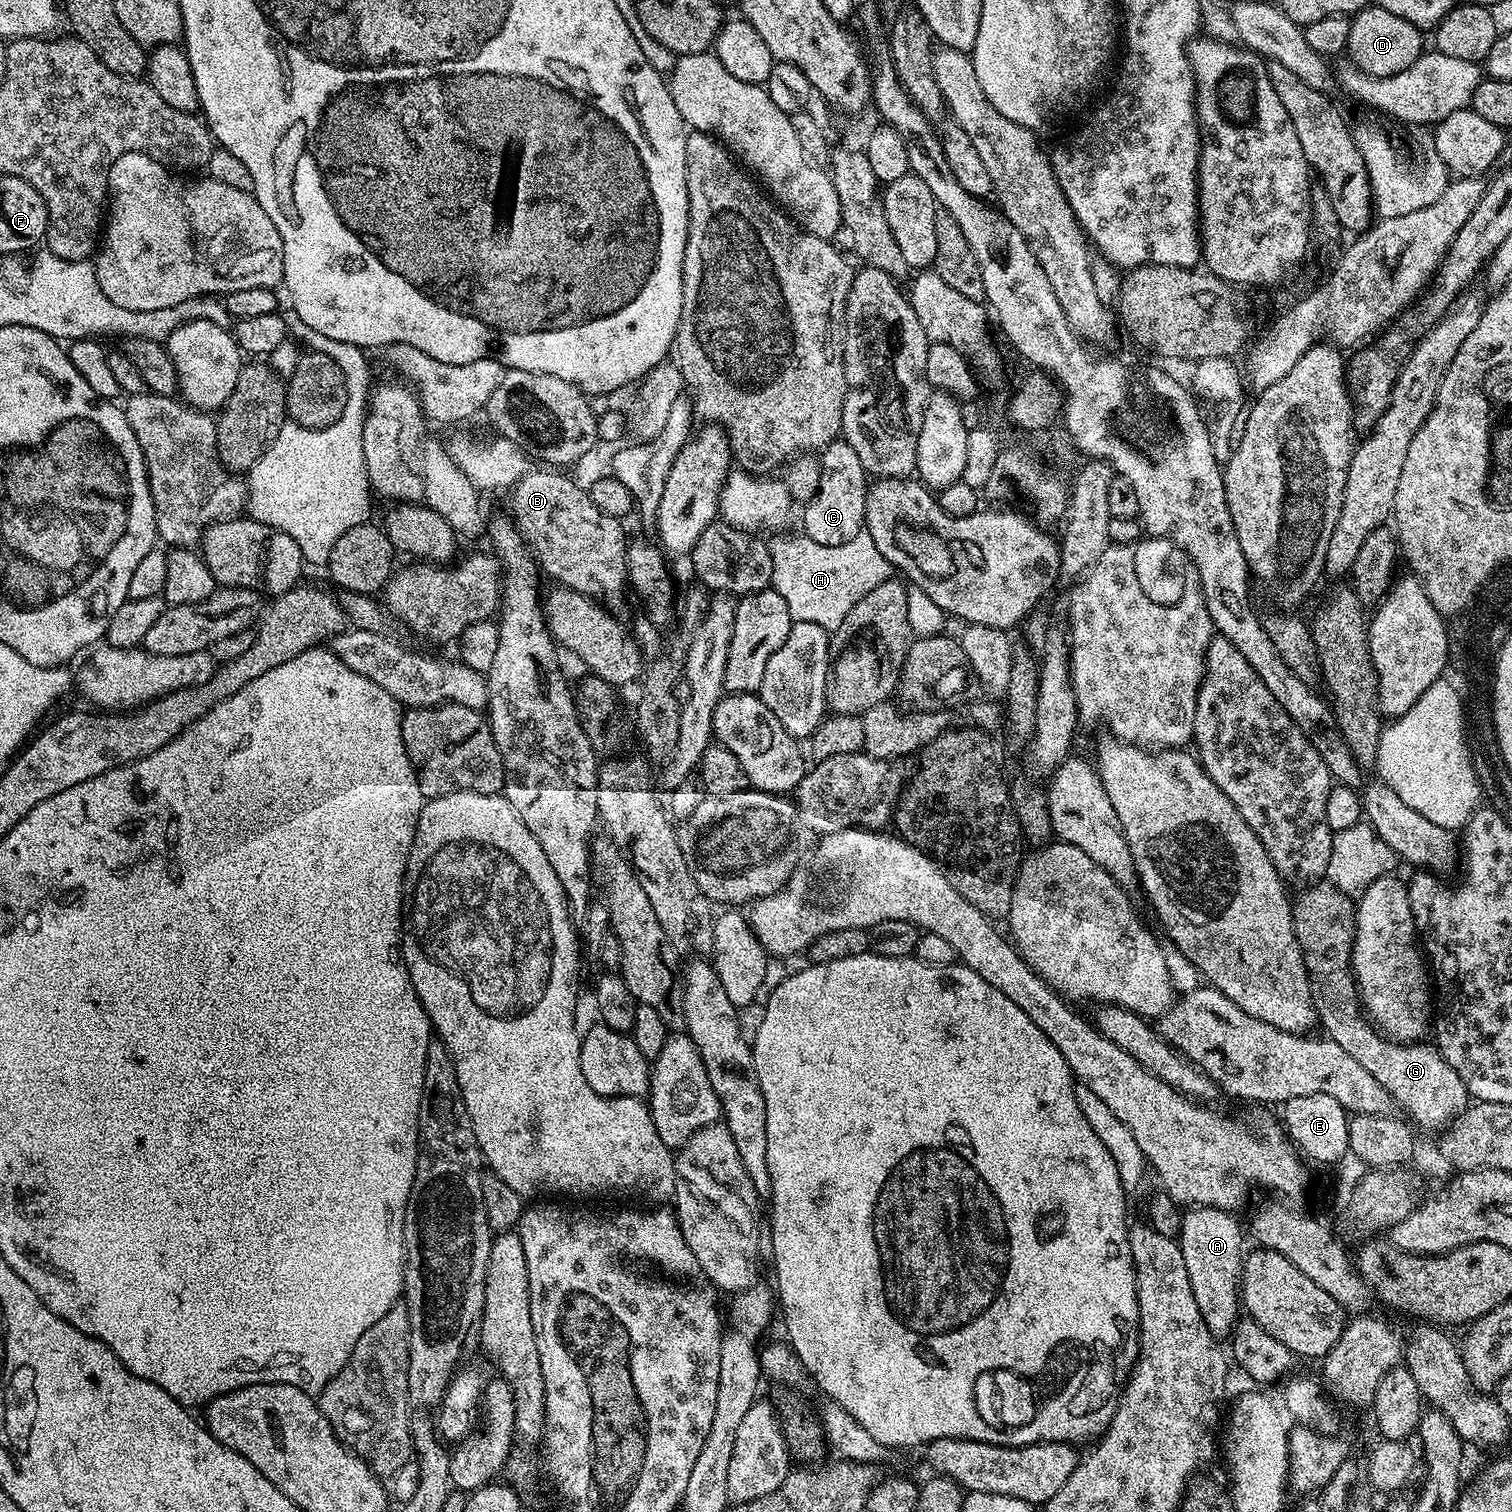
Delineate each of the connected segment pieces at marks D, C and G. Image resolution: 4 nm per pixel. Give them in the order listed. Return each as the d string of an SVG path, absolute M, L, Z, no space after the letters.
M1369 6L1356 13L1350 20L1350 38L1346 49L1347 59L1368 76L1386 78L1414 66L1425 51L1425 33L1415 28L1406 18L1398 18L1398 14L1390 14L1390 10Z
M842 438L820 454L821 478L816 494L805 503L803 533L826 546L844 545L865 527L865 504L870 487L868 475L854 448Z
M1317 882L1311 885L1310 890L1301 891L1297 896L1300 897L1295 897L1292 921L1308 971L1319 1027L1324 1027L1328 1031L1325 1032L1327 1039L1338 1042L1338 1046L1342 1046L1342 1050L1346 1050L1350 1058L1355 1058L1362 1065L1362 1070L1370 1070L1370 1074L1374 1074L1374 1078L1378 1078L1378 1082L1386 1086L1386 1090L1402 1109L1403 1115L1410 1118L1417 1129L1425 1128L1428 1132L1436 1132L1435 1134L1443 1133L1470 1106L1468 1091L1462 1078L1458 1078L1458 1070L1454 1070L1454 1066L1446 1062L1439 1048L1428 1042L1393 1042L1377 1031L1368 1019L1360 990L1356 986L1356 976L1352 973L1352 943L1356 933L1356 904L1353 897L1327 882Z

